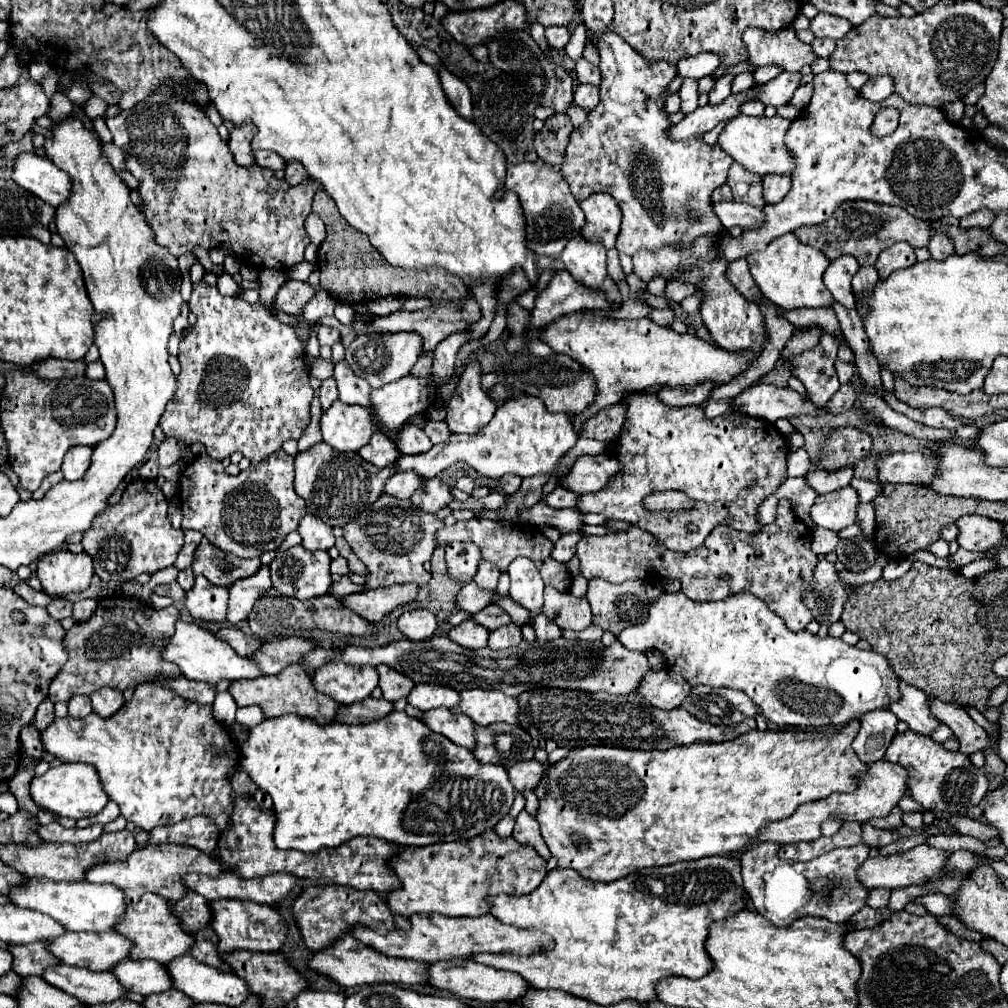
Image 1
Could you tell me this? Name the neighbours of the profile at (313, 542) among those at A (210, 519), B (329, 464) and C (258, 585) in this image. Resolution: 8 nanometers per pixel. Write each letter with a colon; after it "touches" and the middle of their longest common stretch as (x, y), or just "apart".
A: touches (300, 520)
B: touches (321, 519)
C: apart

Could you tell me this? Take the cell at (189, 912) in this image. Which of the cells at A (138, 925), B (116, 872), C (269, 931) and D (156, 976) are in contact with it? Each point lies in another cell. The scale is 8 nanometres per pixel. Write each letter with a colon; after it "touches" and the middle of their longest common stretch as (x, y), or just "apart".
A: touches (180, 920)
B: touches (182, 898)
C: touches (211, 914)
D: apart

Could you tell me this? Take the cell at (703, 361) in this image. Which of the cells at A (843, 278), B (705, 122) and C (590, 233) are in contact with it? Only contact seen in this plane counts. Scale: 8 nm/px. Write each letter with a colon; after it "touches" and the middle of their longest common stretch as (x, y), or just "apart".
A: apart
B: apart
C: apart

